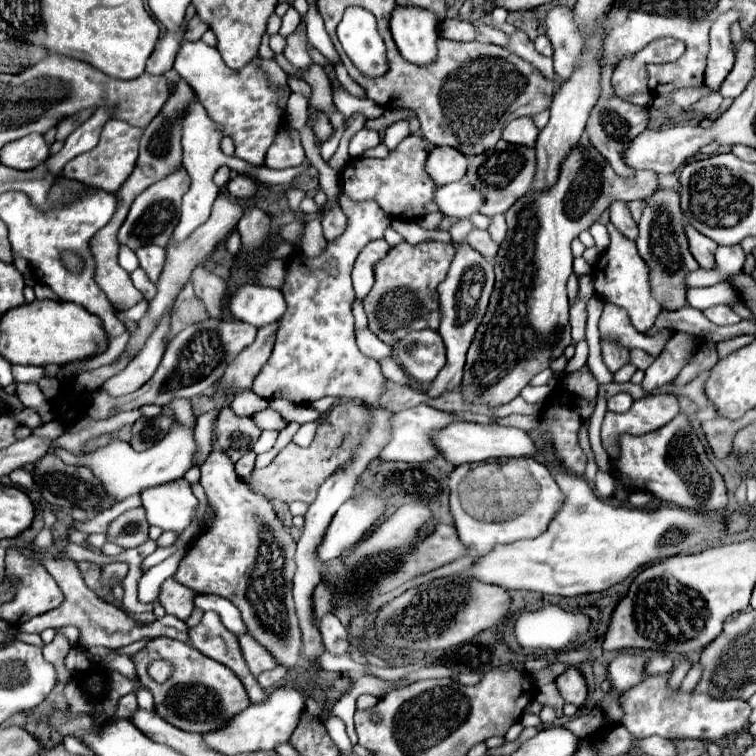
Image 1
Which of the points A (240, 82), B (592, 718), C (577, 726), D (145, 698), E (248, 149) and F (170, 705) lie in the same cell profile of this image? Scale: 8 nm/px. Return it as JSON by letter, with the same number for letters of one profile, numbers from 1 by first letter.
{"A":1,"B":2,"C":2,"D":3,"E":1,"F":4}

